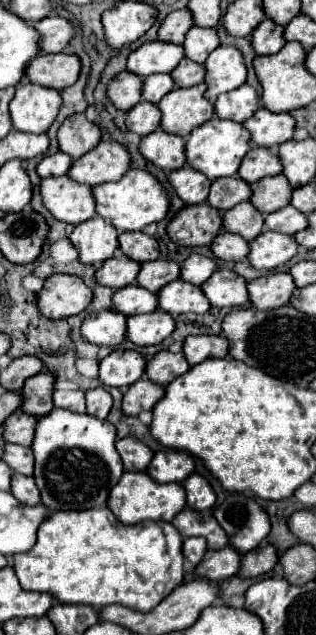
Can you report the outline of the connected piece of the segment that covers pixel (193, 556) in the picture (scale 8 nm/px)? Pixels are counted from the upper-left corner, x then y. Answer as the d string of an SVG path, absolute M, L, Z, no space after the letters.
M189 537L185 539L183 543L183 553L185 553L185 559L193 565L199 565L199 561L203 559L205 551L207 551L207 541L203 537Z

